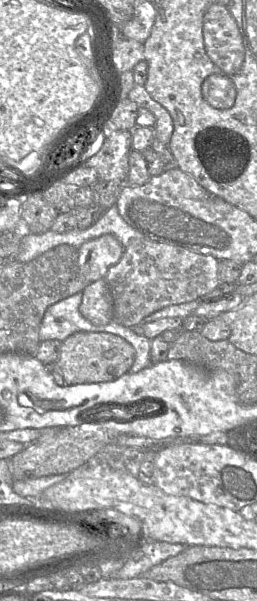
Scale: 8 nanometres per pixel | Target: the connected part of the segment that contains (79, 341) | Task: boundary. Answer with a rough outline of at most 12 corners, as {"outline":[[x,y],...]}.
{"outline":[[106,332],[62,341],[56,364],[66,385],[113,381],[134,347]]}

